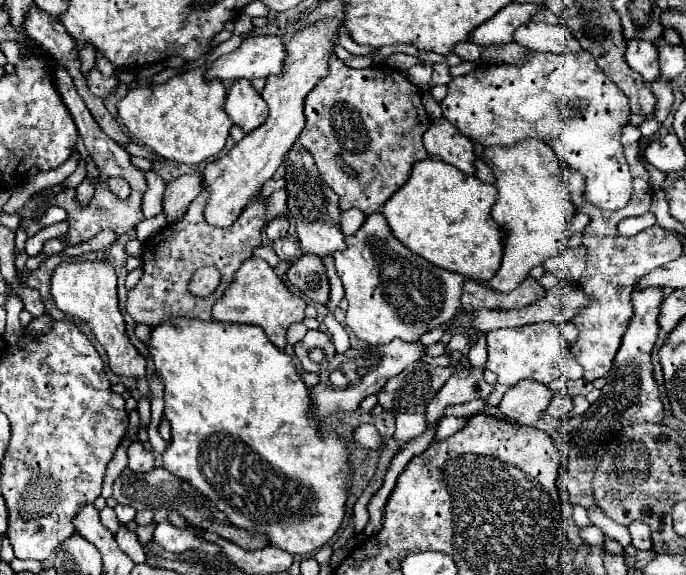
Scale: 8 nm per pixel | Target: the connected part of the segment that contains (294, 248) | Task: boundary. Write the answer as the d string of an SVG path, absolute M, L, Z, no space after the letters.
M292 234L274 240L274 242L272 242L272 248L274 248L274 252L278 254L280 260L288 260L288 262L298 260L298 256L302 254L302 250L300 250L300 246L298 246L298 240L296 240L296 236L292 236Z

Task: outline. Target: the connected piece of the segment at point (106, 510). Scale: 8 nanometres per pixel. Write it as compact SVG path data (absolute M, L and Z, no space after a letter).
M105 506L100 511L100 519L103 525L113 534L115 535L119 529L119 521L116 517L113 508Z

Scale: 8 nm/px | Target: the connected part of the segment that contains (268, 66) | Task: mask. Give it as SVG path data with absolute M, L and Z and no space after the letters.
M250 36L242 40L242 44L234 52L216 58L208 66L204 78L266 78L280 72L280 64L284 64L284 44L278 36Z

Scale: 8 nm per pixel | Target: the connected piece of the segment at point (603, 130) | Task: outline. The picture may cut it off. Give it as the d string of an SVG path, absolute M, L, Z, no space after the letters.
M580 50L580 52L564 52L564 54L552 54L552 52L528 52L526 54L526 62L522 66L514 66L514 64L486 64L480 62L470 74L464 74L464 76L456 76L450 80L448 84L448 94L446 98L440 102L440 108L442 108L442 114L446 120L450 120L456 128L460 128L460 132L464 132L464 136L468 136L470 140L478 140L482 146L512 146L524 138L540 138L544 140L558 156L560 162L576 168L584 180L586 180L586 188L584 188L584 196L590 200L592 198L592 204L600 210L622 210L630 196L632 196L632 176L630 176L630 168L628 168L628 162L624 158L624 148L620 144L620 128L628 122L628 114L630 114L630 108L628 108L628 98L624 96L624 92L620 92L620 88L616 88L616 84L612 84L612 80L608 80L608 76L598 68L594 56L586 50Z

